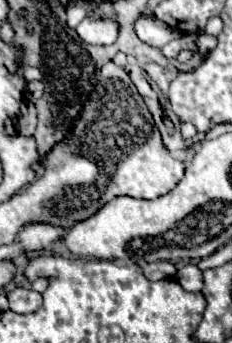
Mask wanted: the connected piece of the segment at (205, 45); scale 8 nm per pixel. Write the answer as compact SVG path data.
M199 33L195 37L195 45L197 45L197 51L199 53L209 53L215 47L215 37L213 35L207 35L207 33Z

